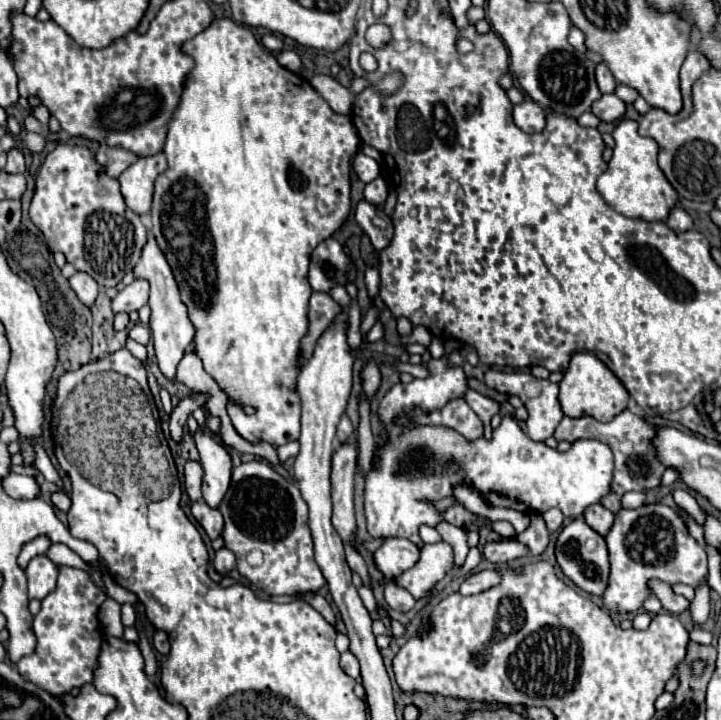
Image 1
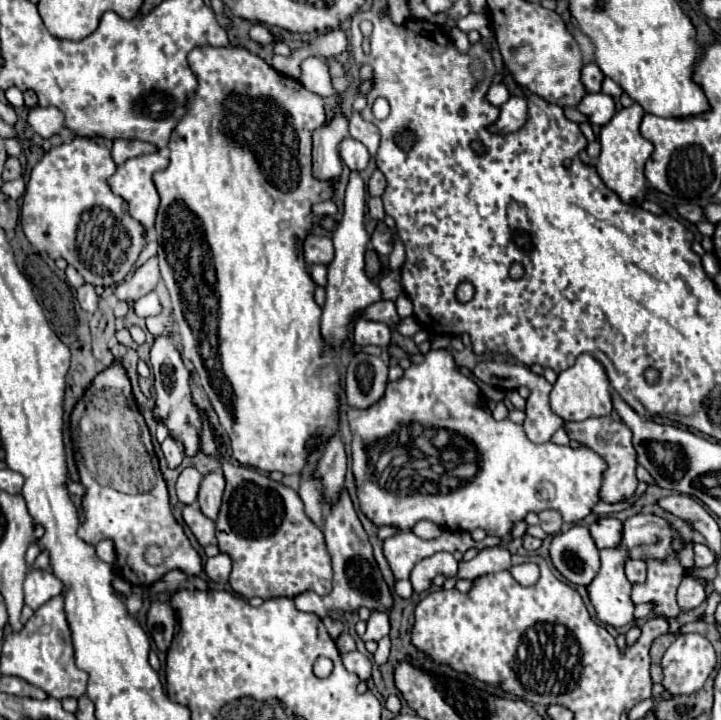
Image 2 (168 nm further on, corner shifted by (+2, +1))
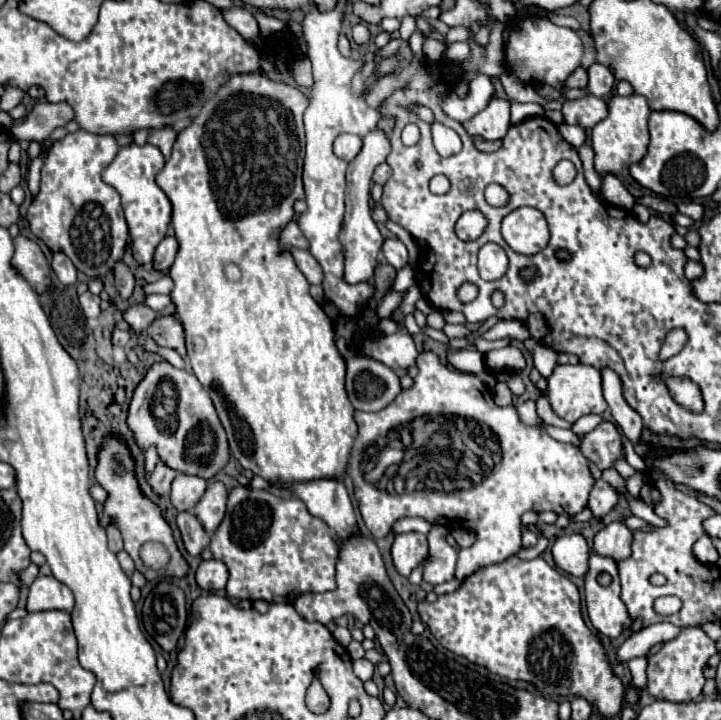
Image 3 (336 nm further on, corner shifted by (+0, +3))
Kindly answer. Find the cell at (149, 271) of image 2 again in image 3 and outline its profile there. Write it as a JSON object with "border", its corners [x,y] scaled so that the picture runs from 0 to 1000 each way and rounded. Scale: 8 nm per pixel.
{"border":[[[230,329],[219,346],[216,346],[216,354],[214,354],[214,371],[227,376],[233,374],[239,365],[241,365],[241,354],[244,354],[244,346],[247,346],[247,338],[241,329]]]}

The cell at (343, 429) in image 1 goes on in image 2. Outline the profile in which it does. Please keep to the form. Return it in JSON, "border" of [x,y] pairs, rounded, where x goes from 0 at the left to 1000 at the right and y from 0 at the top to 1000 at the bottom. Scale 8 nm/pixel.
{"border":[[[466,599],[455,610],[449,629],[447,629],[447,638],[441,640],[438,657],[447,663],[452,690],[458,696],[463,696],[469,690],[472,679],[477,676],[477,660],[480,660],[480,626],[477,626],[472,599]]]}

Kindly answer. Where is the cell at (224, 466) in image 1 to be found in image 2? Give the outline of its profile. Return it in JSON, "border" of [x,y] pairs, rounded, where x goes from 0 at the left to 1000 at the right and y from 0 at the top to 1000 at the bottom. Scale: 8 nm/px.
{"border":[[[308,657],[283,660],[277,685],[275,685],[275,701],[286,718],[291,718],[291,721],[302,718],[308,685],[311,685],[311,660]]]}

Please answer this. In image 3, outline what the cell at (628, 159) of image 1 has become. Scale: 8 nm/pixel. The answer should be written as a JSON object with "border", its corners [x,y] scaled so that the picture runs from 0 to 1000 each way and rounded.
{"border":[[[849,132],[843,138],[843,160],[821,176],[818,193],[824,207],[824,232],[829,240],[857,240],[885,226],[899,210],[899,163],[902,149],[890,132]]]}

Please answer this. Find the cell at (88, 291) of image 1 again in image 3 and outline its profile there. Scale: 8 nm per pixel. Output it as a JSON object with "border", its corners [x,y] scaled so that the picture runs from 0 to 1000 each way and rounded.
{"border":[[[119,404],[117,410],[111,410],[111,426],[114,435],[125,443],[125,440],[136,440],[139,438],[139,413],[128,410],[125,404]]]}

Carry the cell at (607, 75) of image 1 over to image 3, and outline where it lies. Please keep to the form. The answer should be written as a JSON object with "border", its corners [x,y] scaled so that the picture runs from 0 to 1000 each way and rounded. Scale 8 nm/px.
{"border":[[[802,93],[791,107],[788,107],[788,115],[782,115],[782,124],[810,124],[816,115],[816,99],[810,93]]]}

